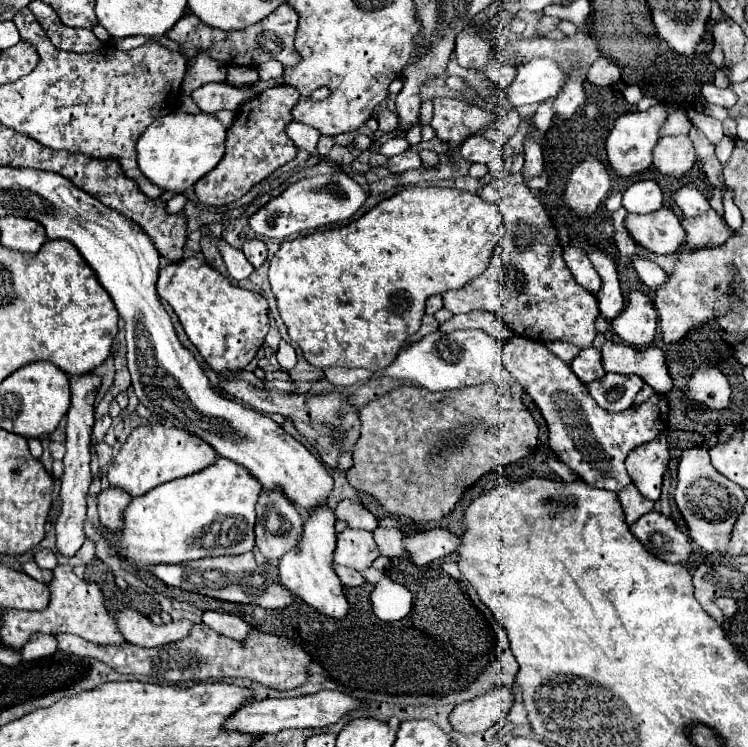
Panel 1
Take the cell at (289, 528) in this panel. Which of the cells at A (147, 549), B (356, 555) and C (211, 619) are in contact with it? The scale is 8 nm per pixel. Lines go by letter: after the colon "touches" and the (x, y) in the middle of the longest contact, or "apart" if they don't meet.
A: touches (255, 516)
B: apart
C: apart

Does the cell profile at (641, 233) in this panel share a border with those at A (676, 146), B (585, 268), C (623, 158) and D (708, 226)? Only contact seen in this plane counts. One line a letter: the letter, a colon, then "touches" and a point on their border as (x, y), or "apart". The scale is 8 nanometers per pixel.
A: apart
B: apart
C: apart
D: touches (684, 234)

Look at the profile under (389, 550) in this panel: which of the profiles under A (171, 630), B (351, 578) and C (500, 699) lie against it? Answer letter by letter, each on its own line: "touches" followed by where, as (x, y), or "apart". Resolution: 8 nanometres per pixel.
A: apart
B: apart
C: apart

